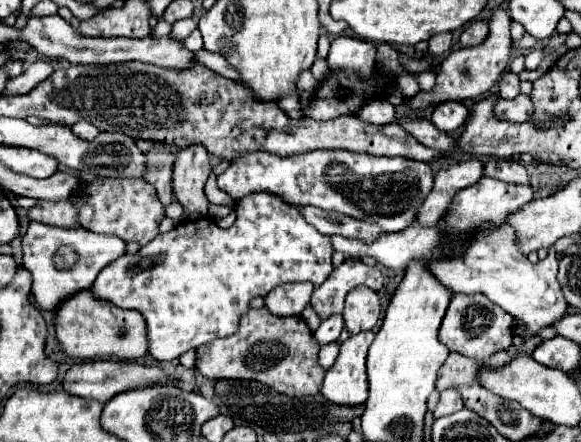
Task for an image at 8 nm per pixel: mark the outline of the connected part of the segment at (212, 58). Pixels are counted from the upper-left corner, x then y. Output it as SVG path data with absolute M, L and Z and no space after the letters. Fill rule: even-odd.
M201 48L201 50L195 52L195 58L197 58L197 62L203 64L205 68L209 68L209 70L213 70L213 72L217 72L217 74L223 74L223 76L235 80L235 82L239 82L239 74L235 74L235 70L231 70L231 66L227 66L227 60L225 60L221 54L209 52L209 50Z

